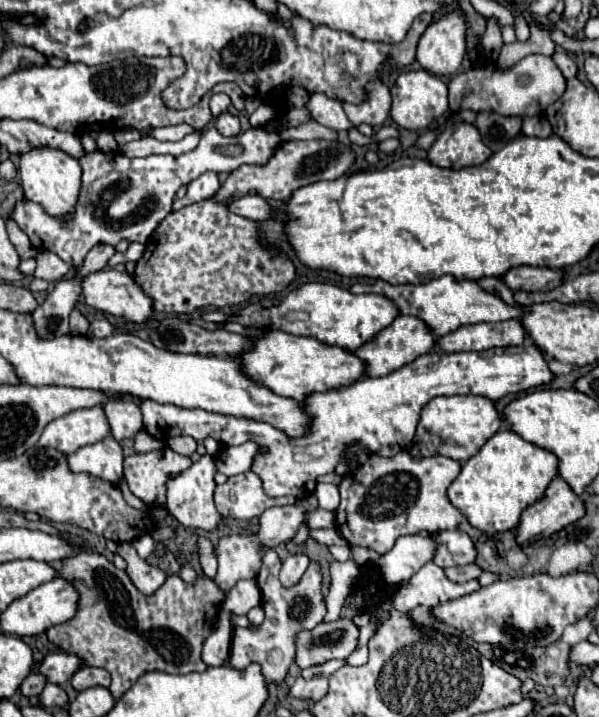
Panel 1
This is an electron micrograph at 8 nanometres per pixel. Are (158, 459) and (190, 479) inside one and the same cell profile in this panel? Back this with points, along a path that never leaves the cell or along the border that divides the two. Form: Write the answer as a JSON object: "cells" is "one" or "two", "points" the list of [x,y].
{"cells":"two","points":[[164,510],[167,503],[167,484],[173,478],[179,477],[179,474],[188,470],[194,463]]}

